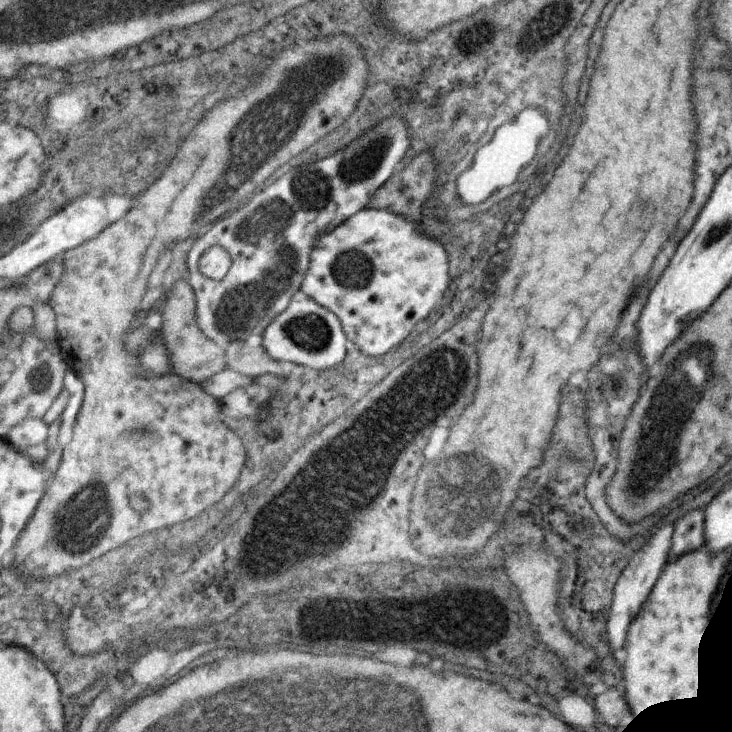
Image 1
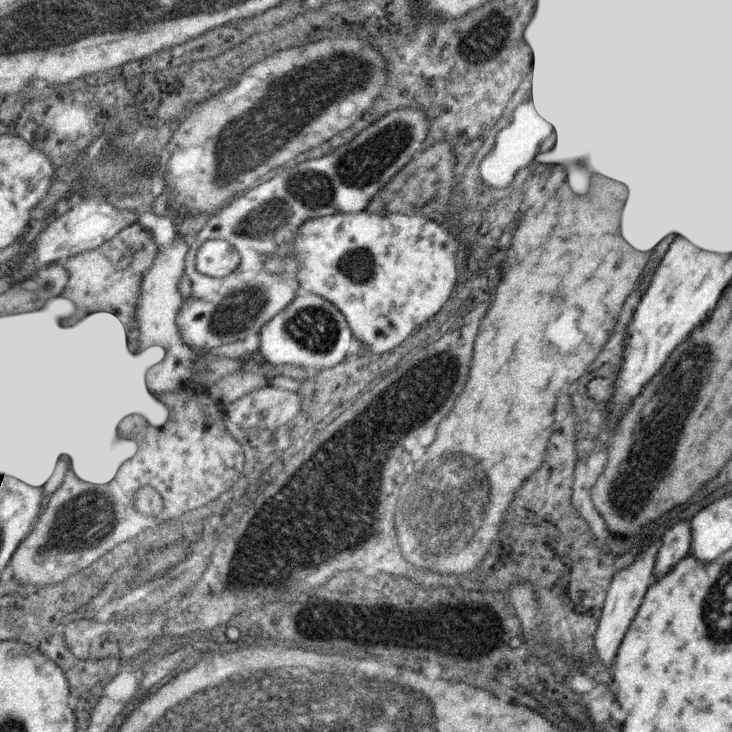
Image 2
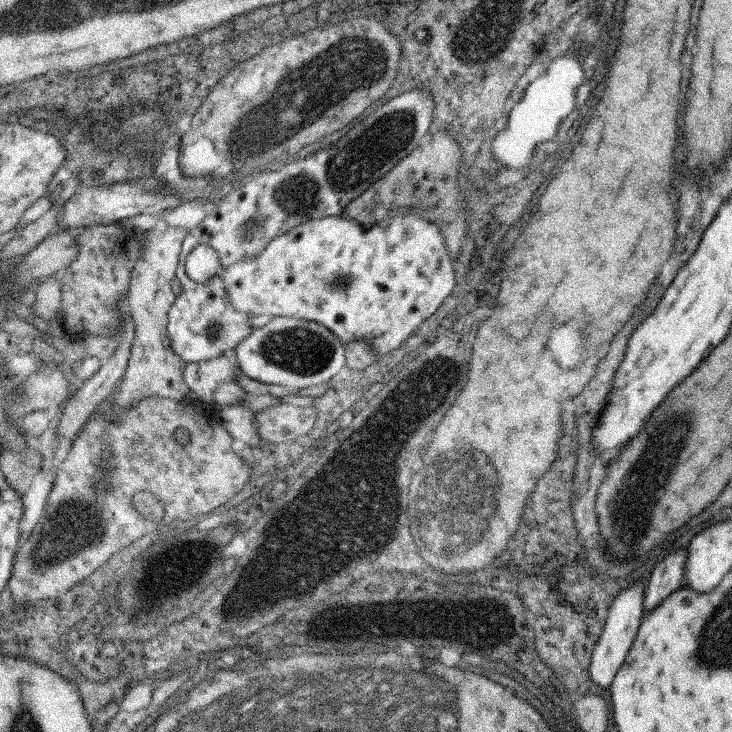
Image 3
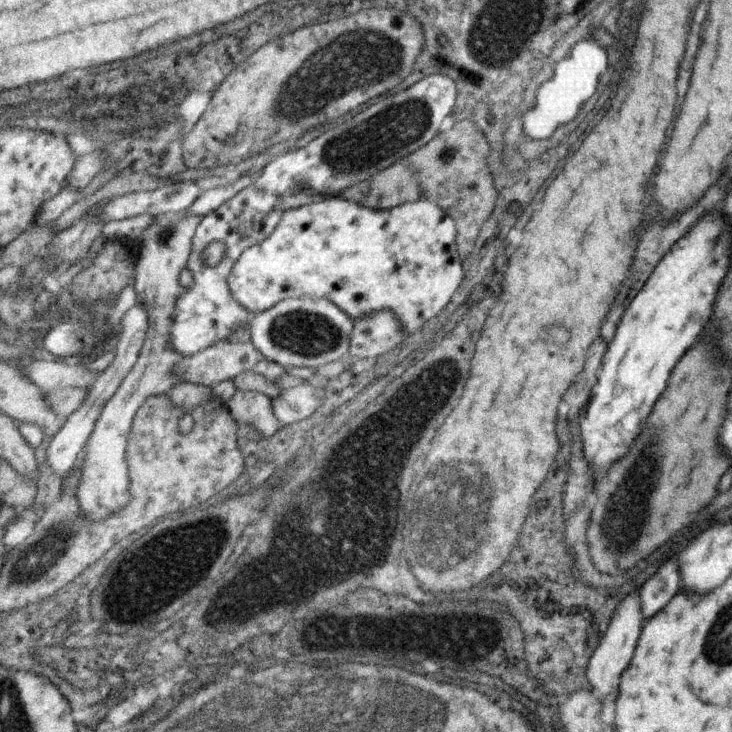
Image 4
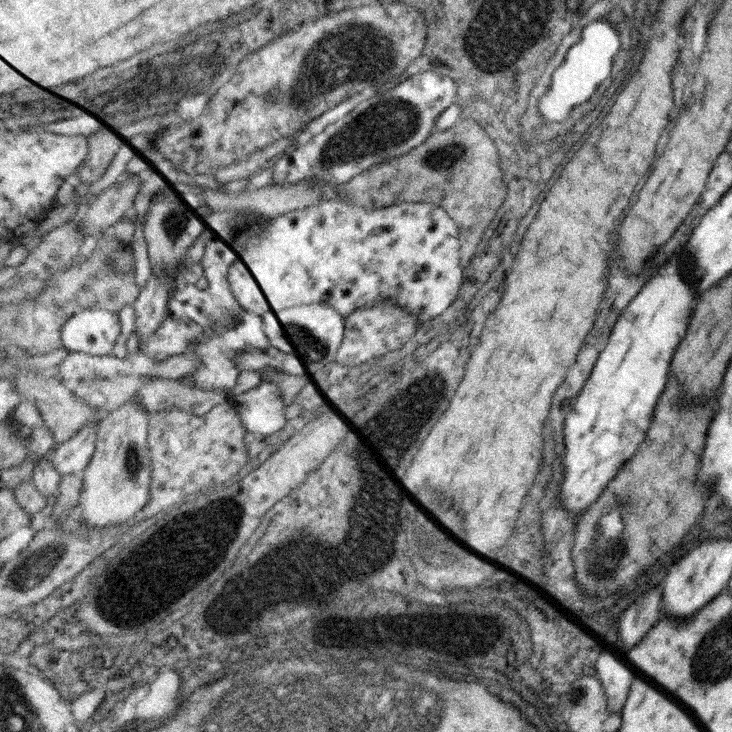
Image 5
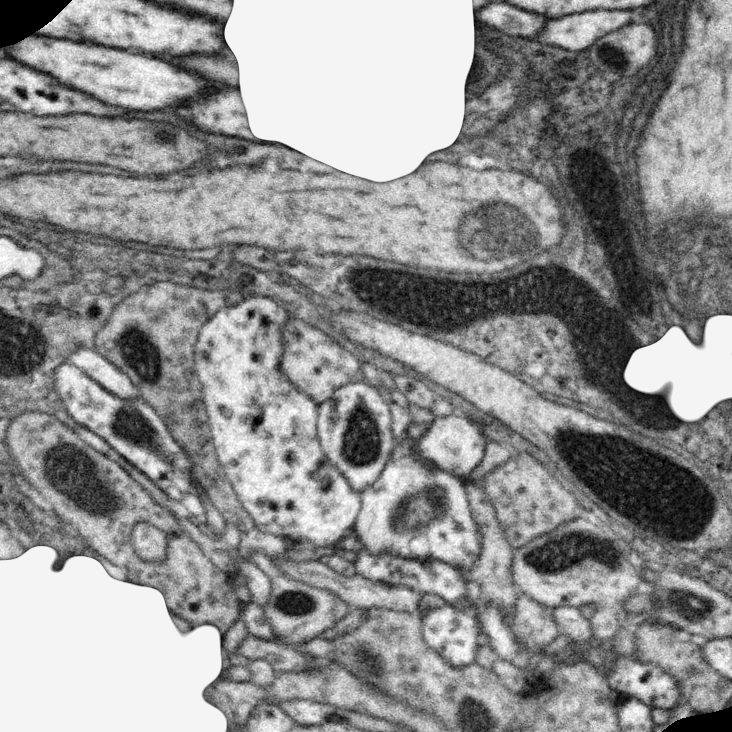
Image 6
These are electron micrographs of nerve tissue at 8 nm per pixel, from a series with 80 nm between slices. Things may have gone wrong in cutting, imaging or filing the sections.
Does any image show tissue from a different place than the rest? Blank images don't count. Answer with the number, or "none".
none

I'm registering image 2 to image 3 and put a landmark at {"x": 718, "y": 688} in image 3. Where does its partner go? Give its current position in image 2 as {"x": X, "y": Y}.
{"x": 723, "y": 670}

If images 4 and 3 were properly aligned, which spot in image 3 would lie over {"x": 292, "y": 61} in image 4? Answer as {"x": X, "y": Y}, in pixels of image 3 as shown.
{"x": 298, "y": 61}

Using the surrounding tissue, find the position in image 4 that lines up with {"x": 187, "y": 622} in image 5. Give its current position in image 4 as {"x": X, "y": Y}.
{"x": 182, "y": 632}

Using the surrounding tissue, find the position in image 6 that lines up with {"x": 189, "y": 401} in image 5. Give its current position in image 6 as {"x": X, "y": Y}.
{"x": 477, "y": 522}

